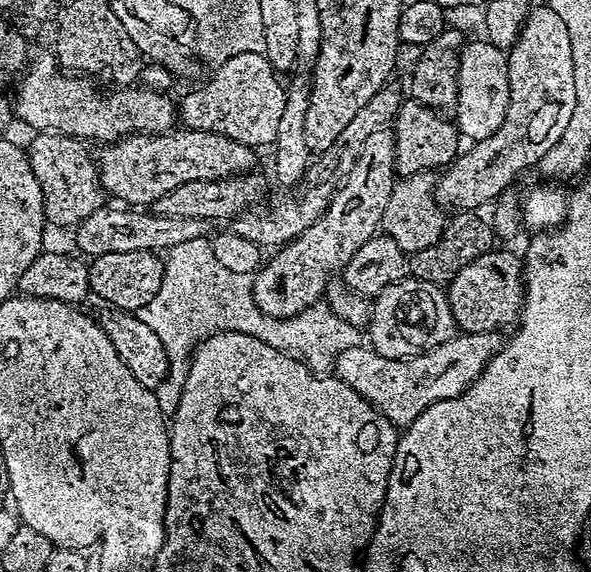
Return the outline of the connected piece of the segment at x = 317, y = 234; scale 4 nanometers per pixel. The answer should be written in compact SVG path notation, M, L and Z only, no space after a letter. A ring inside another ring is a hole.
M391 128L374 131L366 147L362 147L362 155L358 155L354 171L350 171L328 210L299 237L288 242L286 252L281 253L272 262L271 269L261 277L264 293L273 300L273 313L278 311L288 318L299 317L313 308L320 296L325 296L328 282L334 275L343 274L362 245L381 232L384 212L397 180L395 132ZM281 281L284 281L284 293L280 292Z

